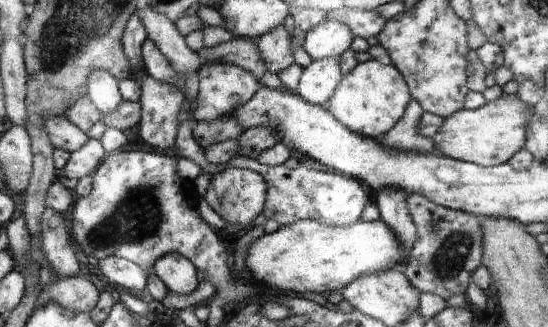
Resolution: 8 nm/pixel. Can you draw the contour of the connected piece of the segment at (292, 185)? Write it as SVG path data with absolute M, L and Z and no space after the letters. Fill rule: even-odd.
M239 154L229 163L232 167L258 172L270 180L270 200L265 200L266 212L263 214L267 220L276 221L280 227L291 226L302 219L316 220L330 227L351 226L361 221L362 212L368 204L368 194L360 182L346 174L318 172L306 168L304 164L296 170L290 170L284 164L265 166L256 158L250 159Z

